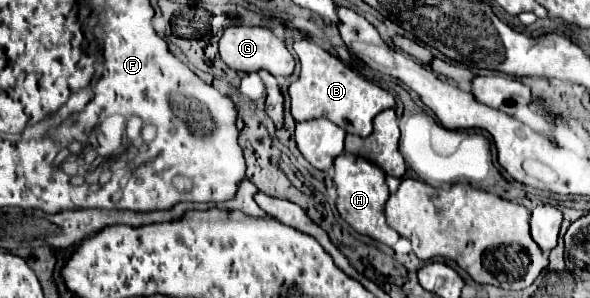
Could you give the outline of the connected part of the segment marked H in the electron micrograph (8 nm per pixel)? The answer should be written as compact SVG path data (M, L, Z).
M340 154L334 162L334 184L338 188L338 200L336 208L340 216L360 234L366 234L386 246L394 246L400 240L400 234L392 230L384 218L384 204L388 200L388 184L386 174L378 166L374 166L370 160L354 156L354 154Z

